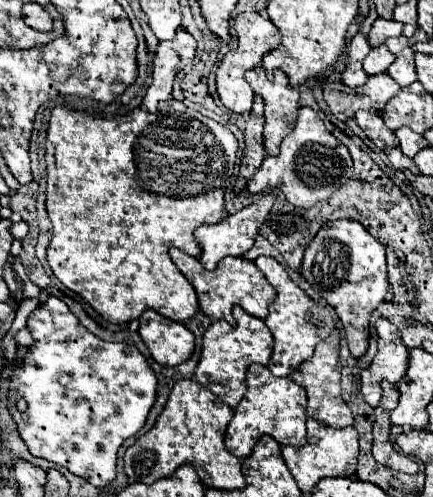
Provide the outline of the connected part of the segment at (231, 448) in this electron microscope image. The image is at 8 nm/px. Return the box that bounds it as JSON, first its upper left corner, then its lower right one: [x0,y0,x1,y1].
[224,365,306,459]

